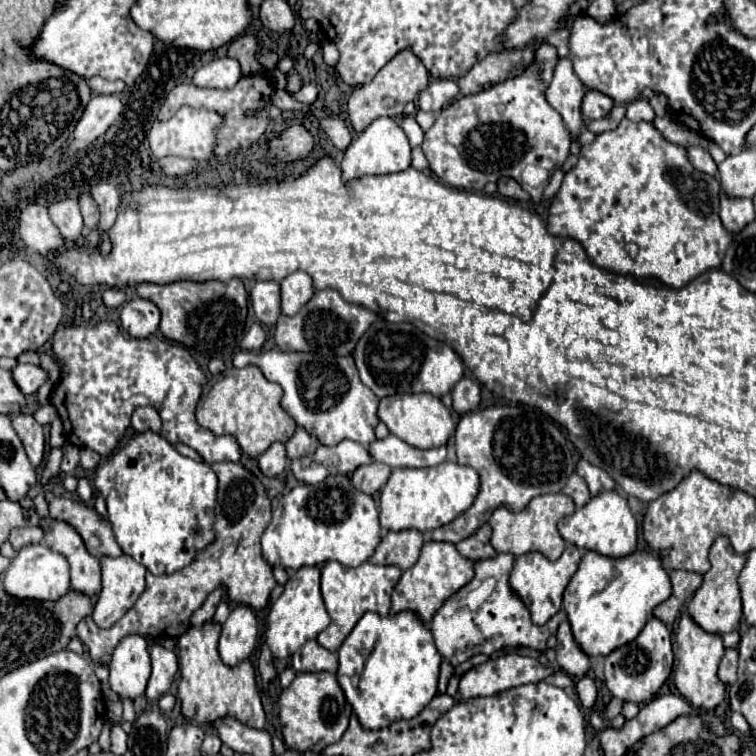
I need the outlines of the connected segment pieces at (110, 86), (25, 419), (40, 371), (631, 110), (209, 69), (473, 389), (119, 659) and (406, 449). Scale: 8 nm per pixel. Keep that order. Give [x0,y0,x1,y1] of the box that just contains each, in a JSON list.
[[89,77,125,93],[13,415,45,467],[13,365,47,395],[627,97,655,121],[193,57,241,89],[453,377,481,413],[109,635,151,699],[367,435,447,469]]

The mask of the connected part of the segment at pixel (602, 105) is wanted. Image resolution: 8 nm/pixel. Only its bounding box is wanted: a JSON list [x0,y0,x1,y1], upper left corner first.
[581,89,613,119]

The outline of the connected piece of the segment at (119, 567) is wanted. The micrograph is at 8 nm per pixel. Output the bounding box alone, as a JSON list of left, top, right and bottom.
[93,555,147,629]

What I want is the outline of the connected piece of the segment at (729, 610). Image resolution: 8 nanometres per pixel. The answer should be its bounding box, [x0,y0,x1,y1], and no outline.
[687,537,743,635]

